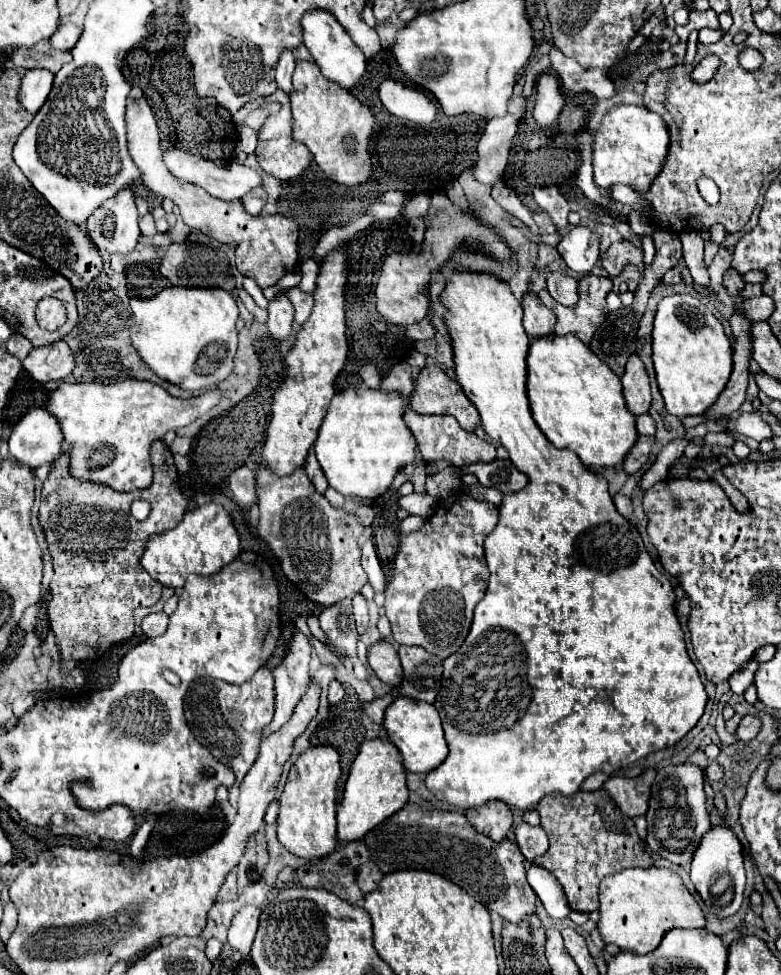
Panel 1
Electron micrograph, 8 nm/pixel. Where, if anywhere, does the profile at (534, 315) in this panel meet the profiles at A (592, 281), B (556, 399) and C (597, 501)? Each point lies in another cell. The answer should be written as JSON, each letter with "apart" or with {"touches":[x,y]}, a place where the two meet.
{"A":{"touches":[550,309]},"B":{"touches":[542,335]},"C":{"touches":[521,320]}}

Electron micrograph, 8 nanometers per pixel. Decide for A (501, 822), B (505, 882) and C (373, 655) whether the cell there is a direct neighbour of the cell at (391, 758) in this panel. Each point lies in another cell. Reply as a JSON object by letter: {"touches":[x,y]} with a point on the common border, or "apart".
{"A":"apart","B":{"touches":[384,820]},"C":"apart"}

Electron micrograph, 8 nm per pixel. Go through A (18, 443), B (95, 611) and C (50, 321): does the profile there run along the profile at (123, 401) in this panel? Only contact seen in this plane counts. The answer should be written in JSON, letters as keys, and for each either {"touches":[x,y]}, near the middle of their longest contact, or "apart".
{"A":{"touches":[57,424]},"B":{"touches":[107,485]},"C":"apart"}

